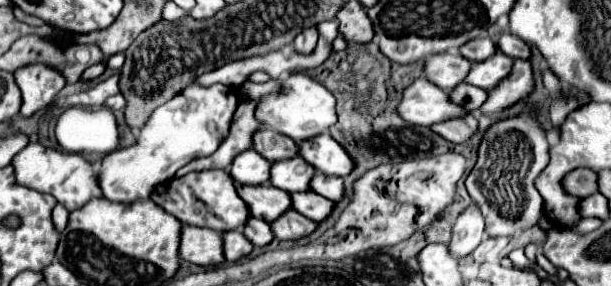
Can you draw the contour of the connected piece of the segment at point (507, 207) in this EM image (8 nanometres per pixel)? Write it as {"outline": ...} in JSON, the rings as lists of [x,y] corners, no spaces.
{"outline":[[[530,116],[504,120],[488,128],[478,148],[478,162],[466,178],[466,188],[484,216],[490,238],[514,238],[518,232],[538,226],[544,208],[534,180],[546,166],[548,142],[544,130]]]}

